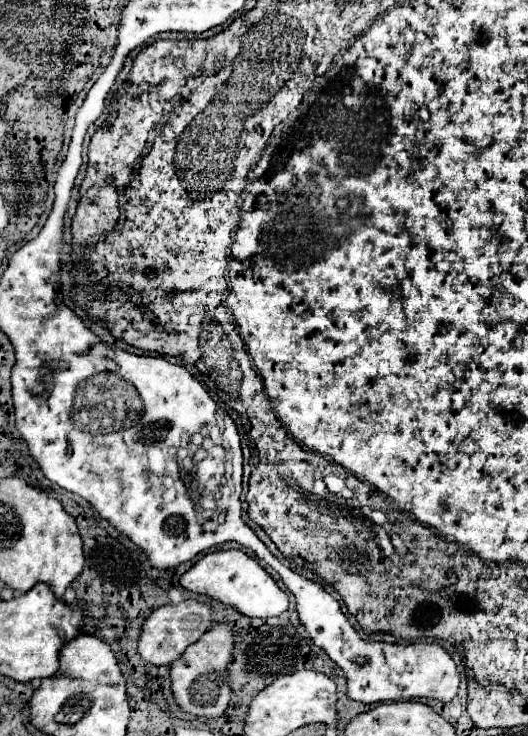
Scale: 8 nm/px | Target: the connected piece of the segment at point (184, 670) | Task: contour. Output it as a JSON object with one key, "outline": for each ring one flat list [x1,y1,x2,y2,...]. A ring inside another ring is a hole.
{"outline":[[217,624,215,628,211,628,203,638,199,638,199,642,191,644,183,656,179,660,175,660,175,664,171,664,171,690,173,690,173,696,179,704,181,710,189,712,189,714,195,714,195,716,205,716,205,718,211,718,211,716,221,716,229,704,229,696,231,696,231,686,227,682,229,678,229,662,233,660,235,656,235,632,231,630,229,624]]}

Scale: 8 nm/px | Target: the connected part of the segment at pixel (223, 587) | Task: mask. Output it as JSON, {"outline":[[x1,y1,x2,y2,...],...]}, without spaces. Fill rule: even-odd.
{"outline":[[243,550,209,552,201,560,197,560,181,576,179,582,183,588,221,600,223,604,237,608,241,614,249,618,269,618,289,610,289,594,283,592,277,586,277,582,259,566,259,562,249,554,245,554]]}

